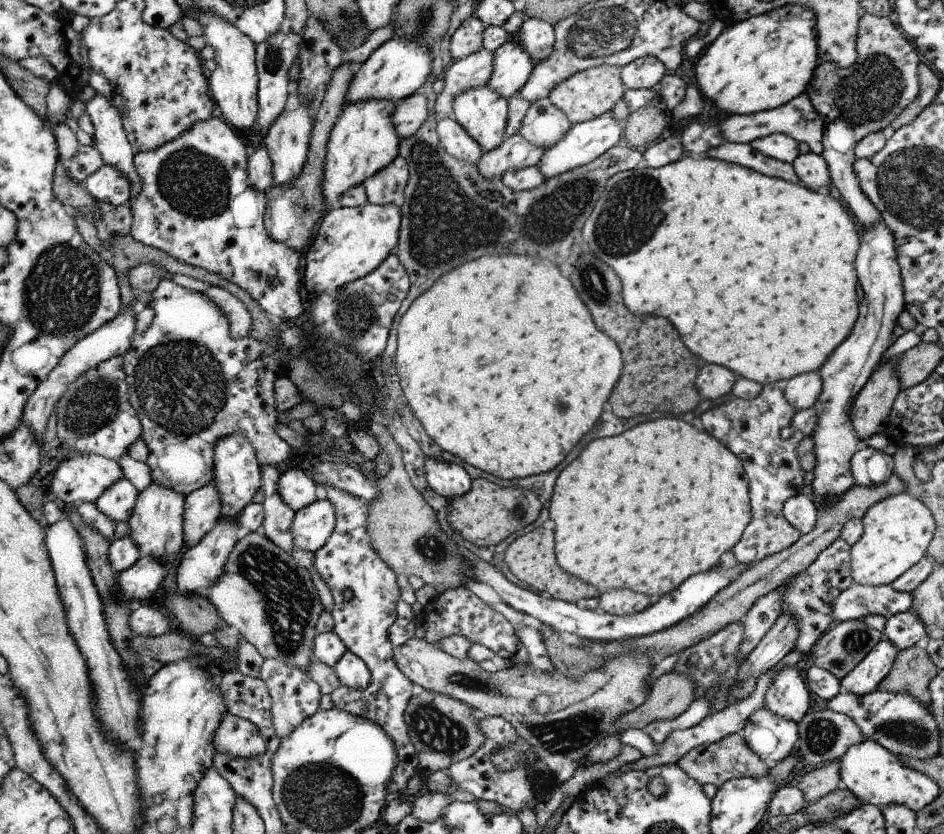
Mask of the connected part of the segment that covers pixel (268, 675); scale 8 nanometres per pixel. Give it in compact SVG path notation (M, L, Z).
M266 659L262 663L259 678L267 684L272 701L271 713L274 730L281 739L292 733L301 722L319 710L319 702L323 694L306 670L276 659Z

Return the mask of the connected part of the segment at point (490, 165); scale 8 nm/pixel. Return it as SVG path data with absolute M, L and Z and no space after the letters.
M512 135L500 147L484 152L477 162L477 169L486 179L502 177L506 171L536 166L543 152L544 149L531 145L524 137Z

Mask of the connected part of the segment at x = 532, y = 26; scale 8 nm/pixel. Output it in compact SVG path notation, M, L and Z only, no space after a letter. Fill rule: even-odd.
M540 19L524 20L513 37L529 54L534 66L552 55L556 44L554 25Z

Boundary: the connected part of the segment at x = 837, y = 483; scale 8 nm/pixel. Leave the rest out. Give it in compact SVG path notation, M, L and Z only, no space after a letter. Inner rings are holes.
M883 220L870 229L863 228L856 267L857 278L861 280L864 290L861 316L848 338L819 368L823 385L820 396L813 404L817 412L817 427L811 436L815 454L811 496L815 504L824 506L832 506L840 500L856 482L851 470L852 458L861 444L849 412L862 387L872 379L884 352L893 346L896 340L894 327L898 325L900 314L905 310L905 290L895 238Z

